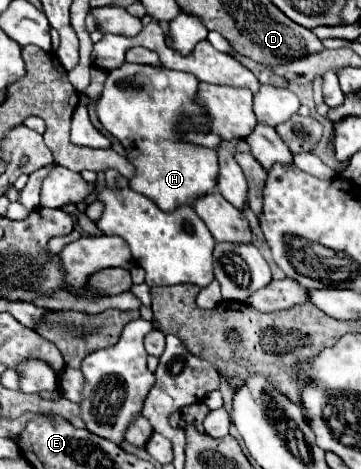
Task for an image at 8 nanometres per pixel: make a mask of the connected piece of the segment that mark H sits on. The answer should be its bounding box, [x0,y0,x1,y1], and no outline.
[96,62,216,212]

